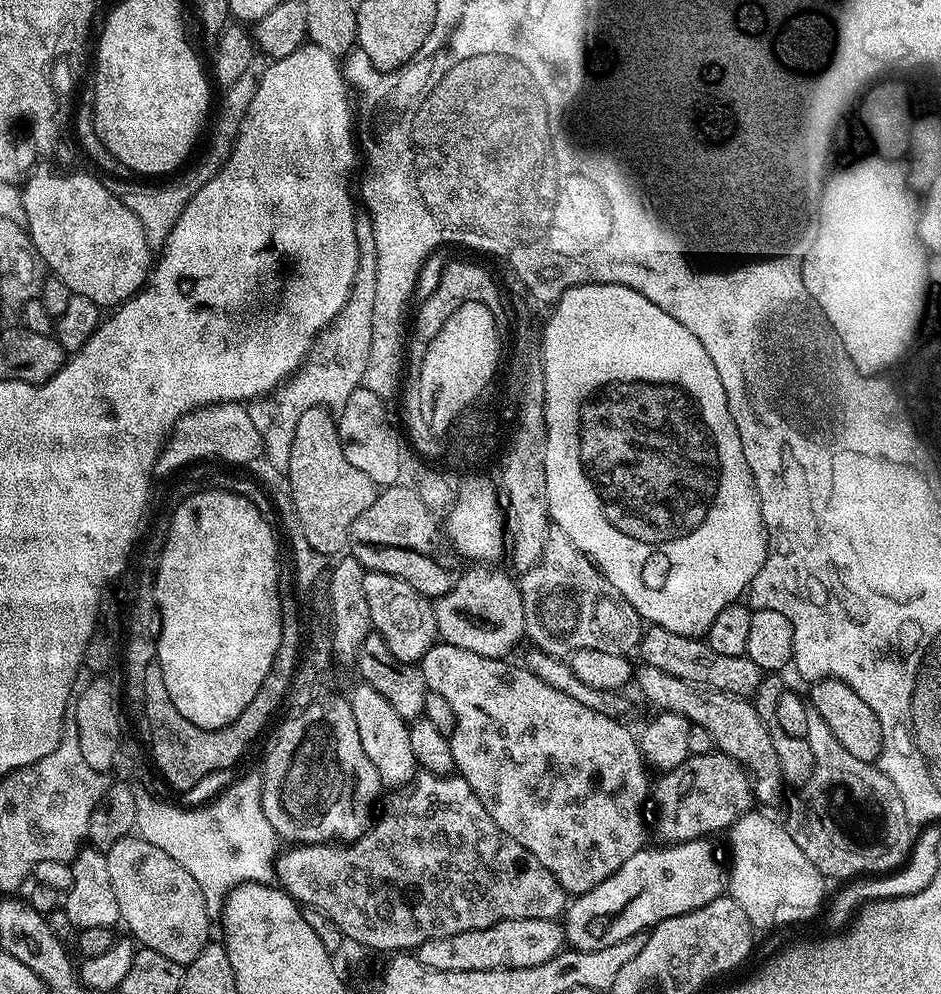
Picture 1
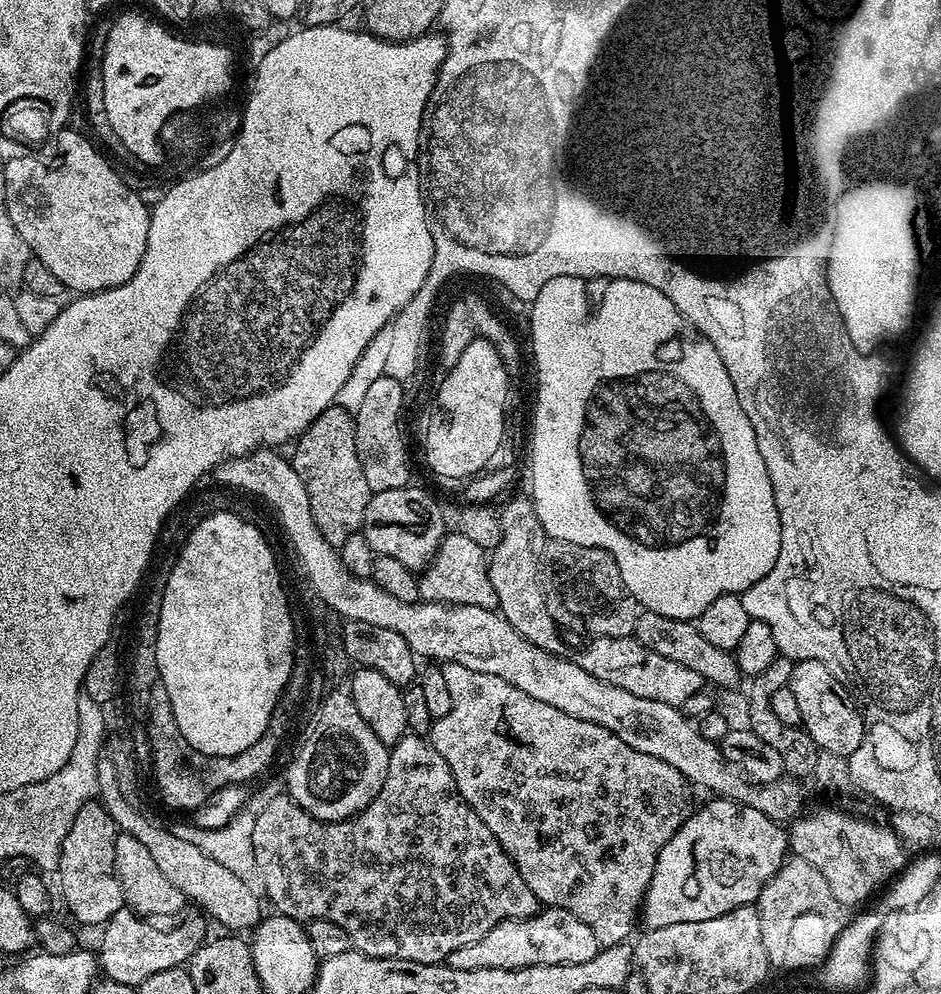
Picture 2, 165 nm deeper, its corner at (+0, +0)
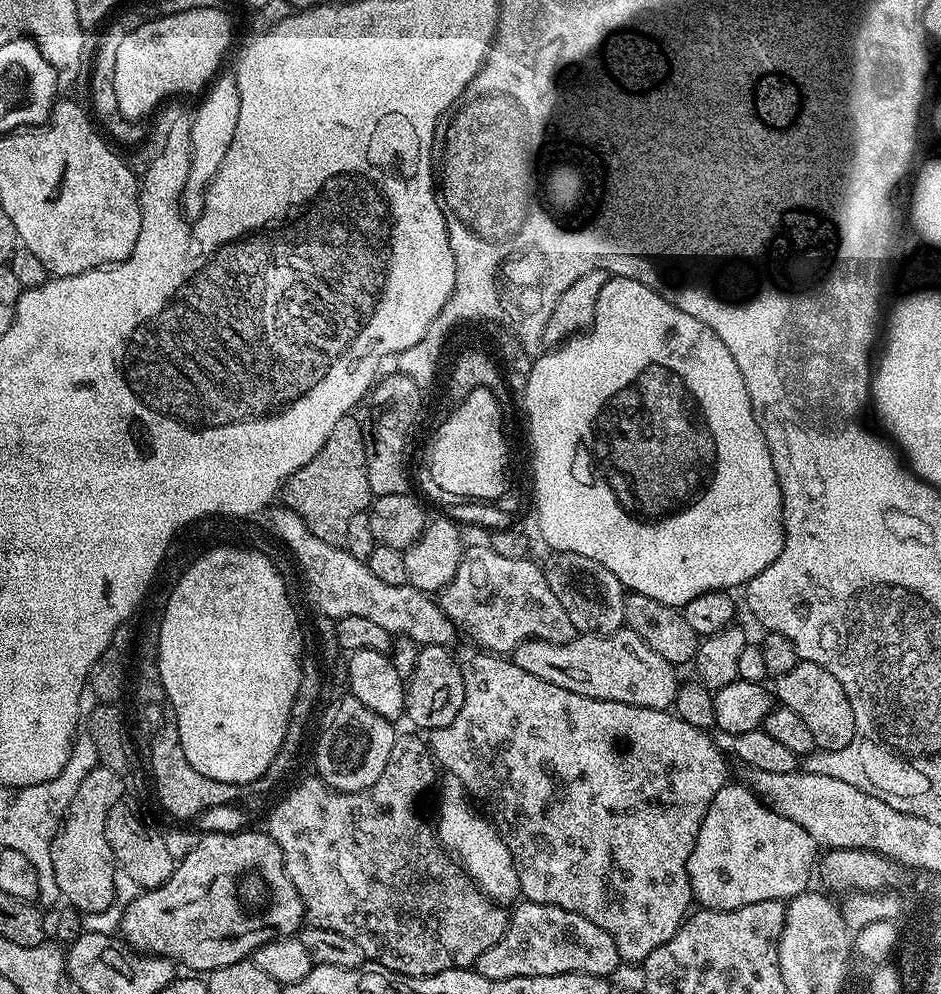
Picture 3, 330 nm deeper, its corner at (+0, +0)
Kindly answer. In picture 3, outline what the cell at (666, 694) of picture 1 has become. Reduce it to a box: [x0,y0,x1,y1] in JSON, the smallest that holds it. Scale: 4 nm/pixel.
[510,626,681,709]

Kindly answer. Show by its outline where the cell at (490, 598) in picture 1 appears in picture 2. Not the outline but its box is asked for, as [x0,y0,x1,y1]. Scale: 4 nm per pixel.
[419,532,496,608]

